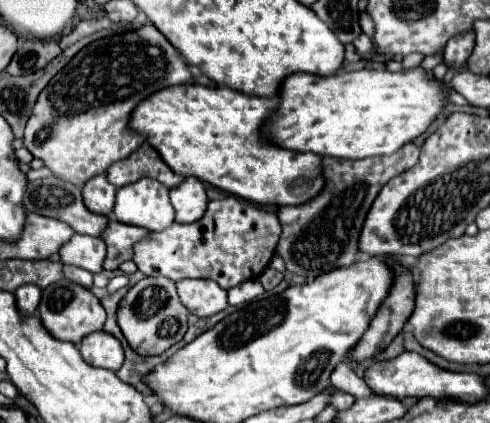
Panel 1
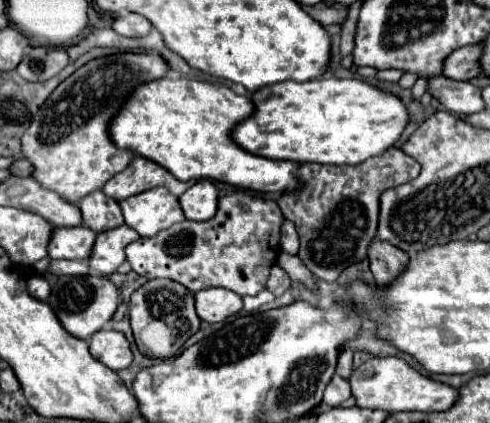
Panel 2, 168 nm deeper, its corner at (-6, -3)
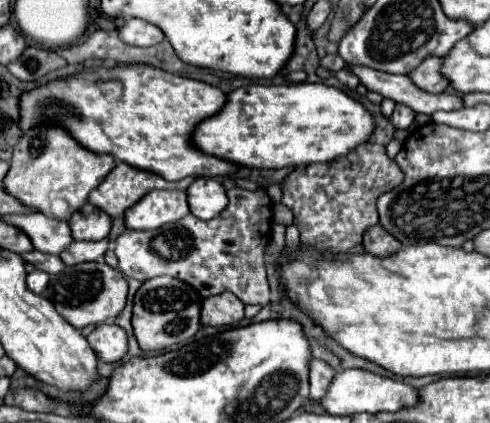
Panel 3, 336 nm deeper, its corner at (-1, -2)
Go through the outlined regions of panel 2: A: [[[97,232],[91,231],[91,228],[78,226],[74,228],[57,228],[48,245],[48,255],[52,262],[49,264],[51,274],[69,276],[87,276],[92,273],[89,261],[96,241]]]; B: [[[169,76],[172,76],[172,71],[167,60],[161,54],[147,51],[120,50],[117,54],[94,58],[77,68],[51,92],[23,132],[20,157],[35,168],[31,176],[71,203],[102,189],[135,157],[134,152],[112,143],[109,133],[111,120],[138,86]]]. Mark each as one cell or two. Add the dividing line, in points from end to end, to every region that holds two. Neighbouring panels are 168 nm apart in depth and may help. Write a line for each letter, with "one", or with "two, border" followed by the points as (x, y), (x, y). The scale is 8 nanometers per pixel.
A: two, border (52, 259), (80, 259), (87, 262)
B: one

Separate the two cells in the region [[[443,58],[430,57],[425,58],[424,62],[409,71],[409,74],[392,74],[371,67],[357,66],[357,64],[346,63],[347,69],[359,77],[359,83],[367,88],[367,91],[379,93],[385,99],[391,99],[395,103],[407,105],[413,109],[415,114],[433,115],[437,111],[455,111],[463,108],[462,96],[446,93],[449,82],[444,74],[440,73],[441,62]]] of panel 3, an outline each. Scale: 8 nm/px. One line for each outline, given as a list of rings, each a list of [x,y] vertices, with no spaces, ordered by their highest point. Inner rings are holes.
[[[425,58],[424,62],[409,71],[407,77],[413,81],[414,85],[426,93],[441,94],[447,91],[449,82],[444,74],[440,73],[443,58]]]
[[[346,63],[347,69],[359,77],[367,91],[379,93],[385,99],[407,105],[415,114],[433,115],[437,111],[455,111],[463,108],[462,96],[449,93],[431,94],[419,90],[407,74],[392,74],[371,67]]]

